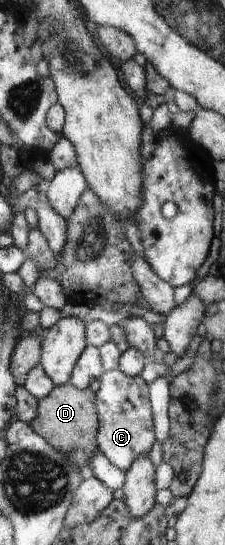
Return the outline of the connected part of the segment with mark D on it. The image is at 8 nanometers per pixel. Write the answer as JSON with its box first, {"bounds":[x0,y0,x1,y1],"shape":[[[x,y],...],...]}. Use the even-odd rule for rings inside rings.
{"bounds":[30,384,100,475],"shape":[[[70,384],[55,386],[44,399],[39,400],[39,416],[30,424],[53,448],[66,454],[85,475],[89,474],[88,464],[98,448],[97,430],[100,428],[95,392]]]}

